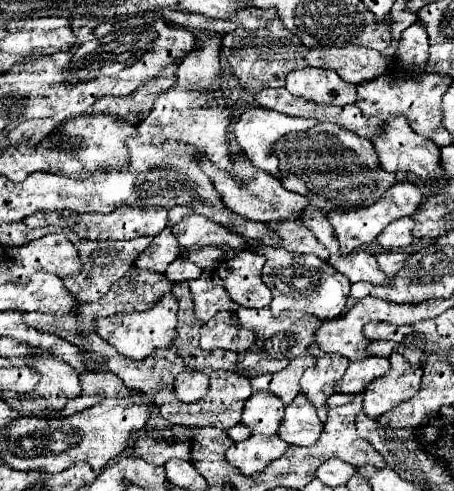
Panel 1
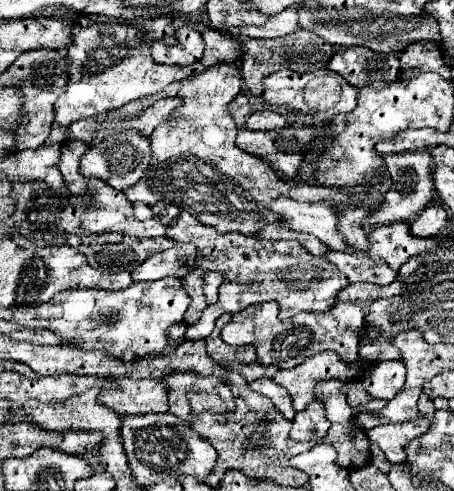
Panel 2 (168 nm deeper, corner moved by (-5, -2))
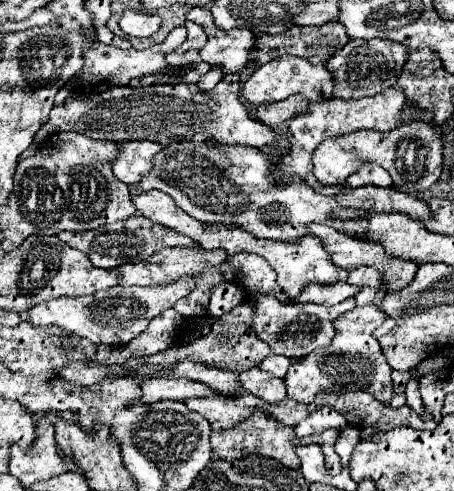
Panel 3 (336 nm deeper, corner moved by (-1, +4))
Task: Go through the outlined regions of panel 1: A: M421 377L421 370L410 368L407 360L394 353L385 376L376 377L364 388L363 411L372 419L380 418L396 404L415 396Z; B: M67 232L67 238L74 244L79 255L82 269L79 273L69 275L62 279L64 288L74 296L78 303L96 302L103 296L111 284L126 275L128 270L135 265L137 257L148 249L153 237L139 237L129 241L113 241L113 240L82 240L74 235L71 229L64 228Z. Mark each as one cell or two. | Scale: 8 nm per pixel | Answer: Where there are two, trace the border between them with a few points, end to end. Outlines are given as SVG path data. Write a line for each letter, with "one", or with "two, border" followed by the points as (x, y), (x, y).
A: one
B: one

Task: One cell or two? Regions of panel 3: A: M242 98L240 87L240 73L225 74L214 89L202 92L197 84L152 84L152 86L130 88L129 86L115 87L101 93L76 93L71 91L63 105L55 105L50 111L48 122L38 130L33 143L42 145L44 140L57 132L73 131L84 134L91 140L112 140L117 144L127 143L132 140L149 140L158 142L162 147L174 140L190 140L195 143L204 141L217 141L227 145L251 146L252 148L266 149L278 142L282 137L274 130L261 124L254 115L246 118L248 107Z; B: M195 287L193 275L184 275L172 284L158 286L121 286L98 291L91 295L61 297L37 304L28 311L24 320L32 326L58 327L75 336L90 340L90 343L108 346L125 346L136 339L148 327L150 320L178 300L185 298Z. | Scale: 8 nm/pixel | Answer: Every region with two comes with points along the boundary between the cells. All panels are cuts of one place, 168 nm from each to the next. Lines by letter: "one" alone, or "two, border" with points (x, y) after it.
A: one
B: one

